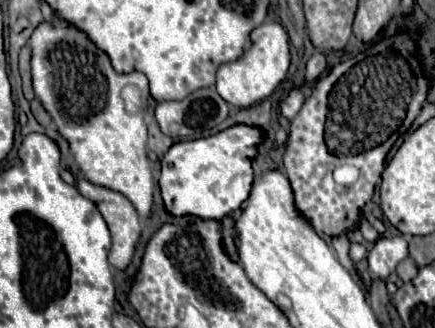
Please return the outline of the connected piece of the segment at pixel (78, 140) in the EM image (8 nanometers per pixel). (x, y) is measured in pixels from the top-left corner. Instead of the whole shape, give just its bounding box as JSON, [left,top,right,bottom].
[32,20,152,220]

